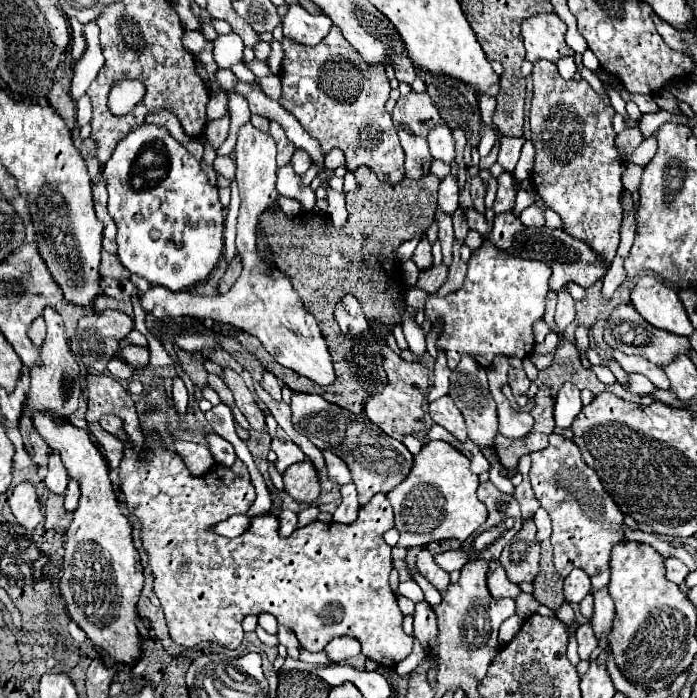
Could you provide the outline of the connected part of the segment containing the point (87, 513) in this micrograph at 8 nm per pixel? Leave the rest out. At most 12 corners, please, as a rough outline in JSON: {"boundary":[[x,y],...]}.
{"boundary":[[34,413],[82,491],[60,591],[96,647],[140,657],[144,575],[88,431]]}

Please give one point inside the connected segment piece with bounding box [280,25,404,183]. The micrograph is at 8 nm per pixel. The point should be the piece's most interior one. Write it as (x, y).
(339, 99)

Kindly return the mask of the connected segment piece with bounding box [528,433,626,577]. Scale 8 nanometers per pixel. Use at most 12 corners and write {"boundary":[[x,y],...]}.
{"boundary":[[574,441],[530,453],[556,571],[608,571],[624,515]]}

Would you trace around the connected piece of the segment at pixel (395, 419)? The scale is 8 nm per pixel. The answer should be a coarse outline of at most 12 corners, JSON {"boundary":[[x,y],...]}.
{"boundary":[[380,347],[388,381],[364,415],[386,435],[424,431],[428,367]]}

